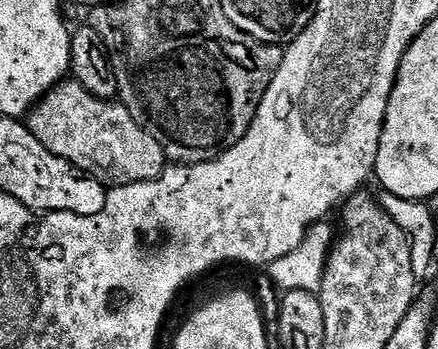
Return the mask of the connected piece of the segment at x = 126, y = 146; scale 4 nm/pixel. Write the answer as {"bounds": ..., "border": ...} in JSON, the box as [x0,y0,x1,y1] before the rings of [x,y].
{"bounds":[26,78,166,186],"border":[[[65,78],[51,88],[28,113],[26,123],[50,154],[70,161],[76,171],[105,186],[150,182],[158,179],[166,167],[162,146],[145,132],[124,104],[90,94],[74,78]]]}

